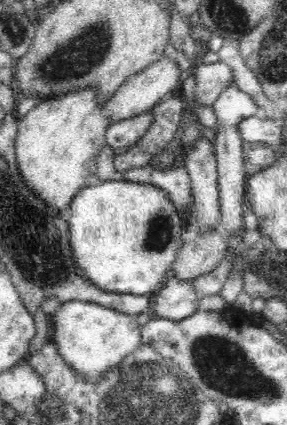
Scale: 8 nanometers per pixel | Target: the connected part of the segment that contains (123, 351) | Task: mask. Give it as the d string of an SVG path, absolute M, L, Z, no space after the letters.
M75 300L62 303L53 315L55 331L52 341L64 363L77 372L85 383L99 383L110 370L141 345L140 325L136 318L95 303Z

